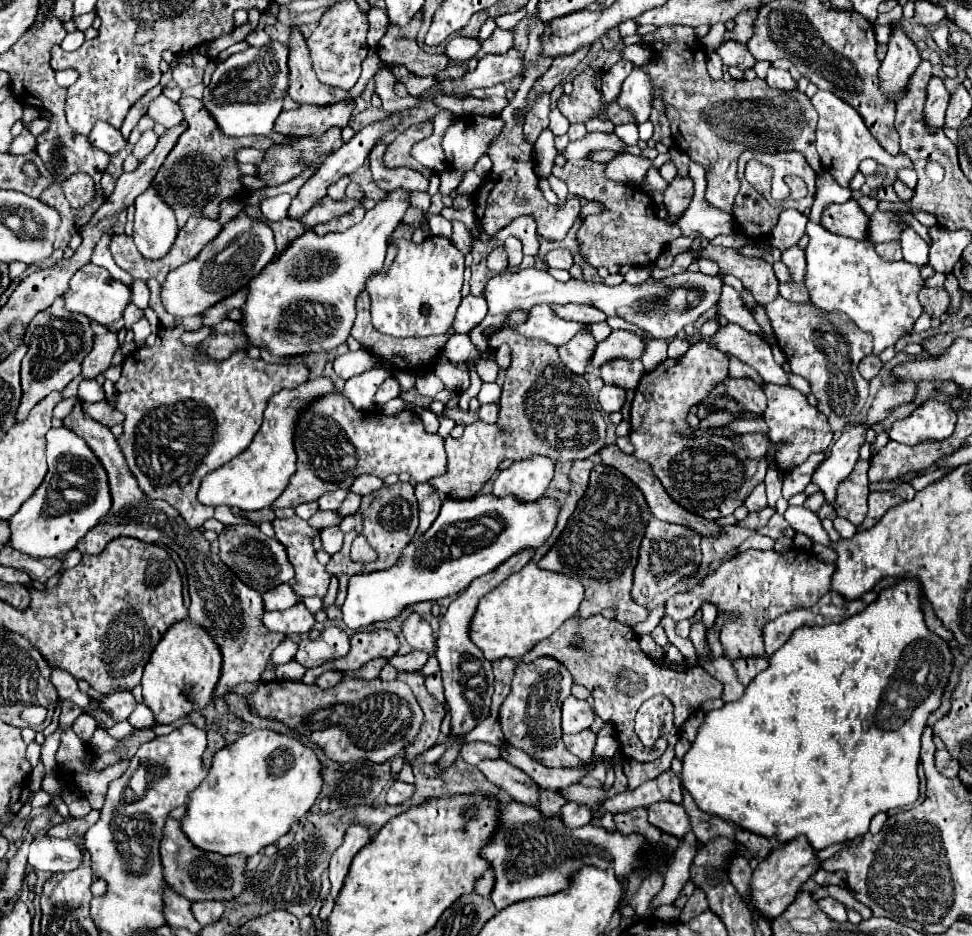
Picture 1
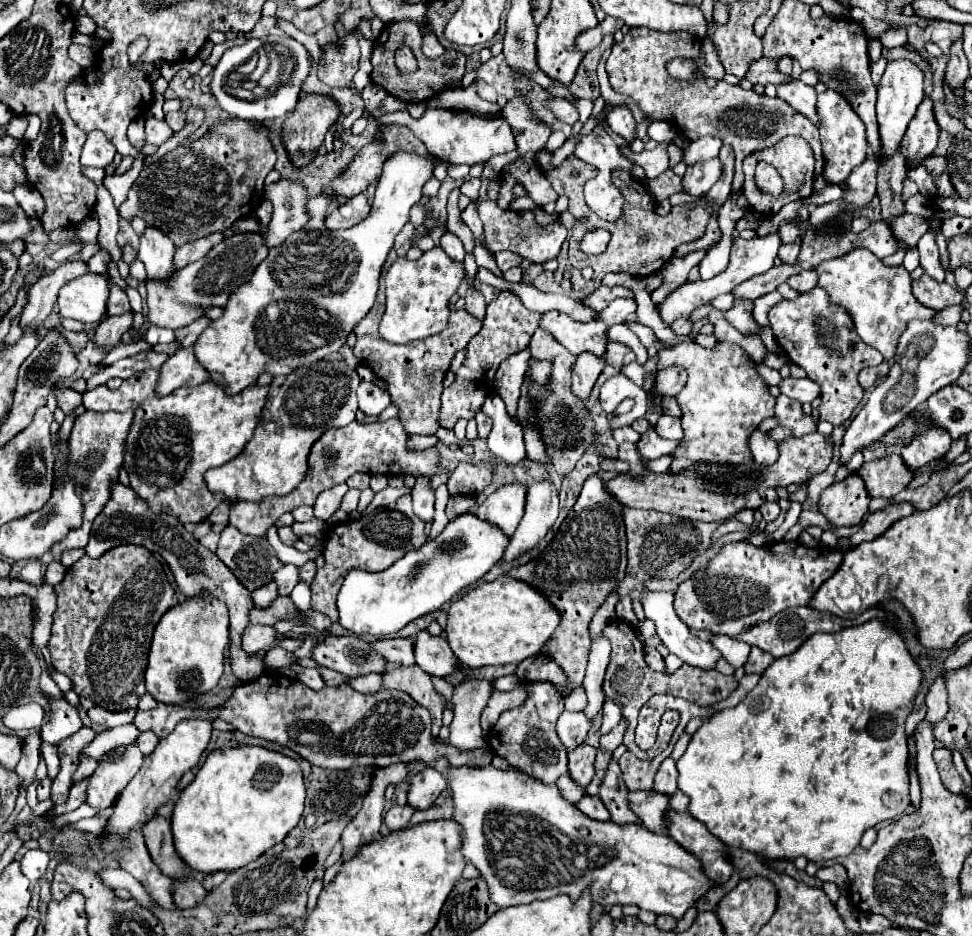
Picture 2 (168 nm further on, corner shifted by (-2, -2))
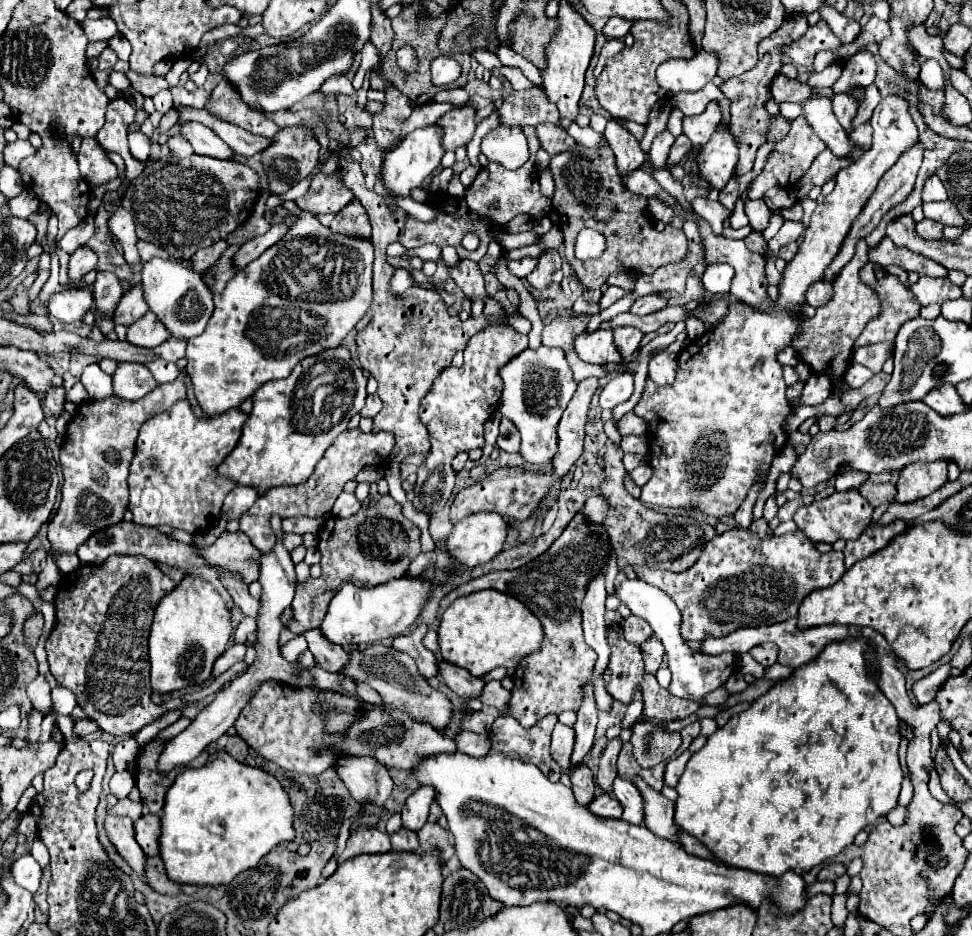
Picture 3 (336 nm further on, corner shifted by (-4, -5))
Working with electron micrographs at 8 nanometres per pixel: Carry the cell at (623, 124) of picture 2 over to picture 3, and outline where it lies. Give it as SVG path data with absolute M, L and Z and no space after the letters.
M608 121L604 137L616 157L618 177L624 183L624 177L628 177L628 173L642 167L646 159L644 151L640 149L640 143L634 139L634 135L628 133L624 127L620 127L616 121Z

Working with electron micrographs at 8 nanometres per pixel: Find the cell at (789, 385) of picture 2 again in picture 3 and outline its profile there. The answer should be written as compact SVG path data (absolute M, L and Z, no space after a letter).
M812 373L812 377L808 379L808 383L804 385L800 401L804 405L820 405L820 403L824 403L832 395L832 391L834 391L832 377Z

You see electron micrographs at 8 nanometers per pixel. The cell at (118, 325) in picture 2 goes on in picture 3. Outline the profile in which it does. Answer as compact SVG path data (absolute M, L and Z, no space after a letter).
M134 285L130 291L126 291L114 311L114 323L118 325L132 325L132 321L138 321L148 311L142 285Z

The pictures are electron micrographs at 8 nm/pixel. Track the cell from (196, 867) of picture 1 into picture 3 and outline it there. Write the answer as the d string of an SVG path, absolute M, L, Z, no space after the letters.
M144 813L138 821L134 821L134 833L138 845L146 855L158 855L158 837L160 837L160 817L152 813Z

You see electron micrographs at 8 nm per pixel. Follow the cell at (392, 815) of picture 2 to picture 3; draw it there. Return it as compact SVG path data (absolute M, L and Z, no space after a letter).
M400 829L398 833L390 835L390 839L392 839L392 851L398 851L398 853L416 853L420 847L418 835L408 829Z

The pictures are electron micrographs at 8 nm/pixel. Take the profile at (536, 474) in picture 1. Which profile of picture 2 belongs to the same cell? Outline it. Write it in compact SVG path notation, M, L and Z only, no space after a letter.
M524 482L506 484L498 488L496 492L492 492L482 502L482 506L478 506L476 514L482 520L498 524L504 530L504 534L512 536L522 520L524 506L526 506L526 494L528 494L528 486Z

